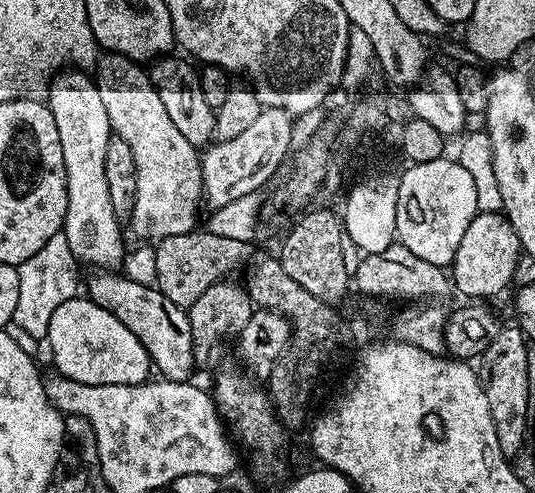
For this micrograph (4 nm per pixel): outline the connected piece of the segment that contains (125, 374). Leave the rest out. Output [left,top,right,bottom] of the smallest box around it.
[45,298,153,386]

